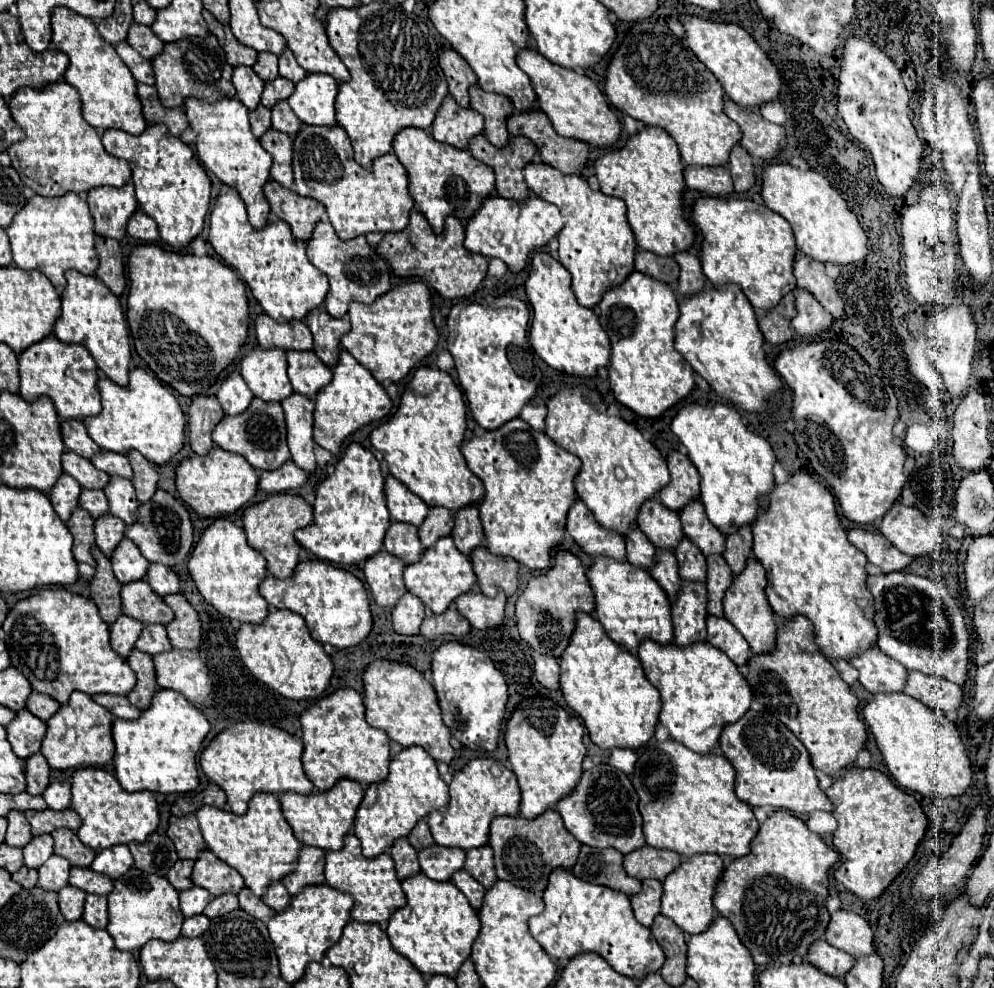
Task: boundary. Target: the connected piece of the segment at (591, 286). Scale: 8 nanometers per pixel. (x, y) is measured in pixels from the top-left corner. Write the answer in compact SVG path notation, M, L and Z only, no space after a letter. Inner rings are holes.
M545 163L523 167L529 189L543 201L559 207L565 225L559 231L559 261L573 277L573 293L583 307L593 307L601 295L619 285L633 271L637 251L635 237L625 219L625 203L601 191L593 191L579 175L563 175Z

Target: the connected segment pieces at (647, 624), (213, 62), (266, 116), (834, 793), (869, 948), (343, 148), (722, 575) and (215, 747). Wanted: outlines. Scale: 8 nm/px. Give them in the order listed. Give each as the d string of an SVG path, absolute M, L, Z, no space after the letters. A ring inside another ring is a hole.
M593 557L587 579L595 595L595 617L615 643L623 645L627 651L635 651L643 639L659 643L673 641L669 597L653 581L649 571L627 561L615 561L613 557Z
M213 33L207 37L183 37L175 43L165 43L163 51L151 59L151 67L155 71L159 101L165 107L181 107L185 97L195 97L207 103L235 97L235 87L231 83L233 67L227 63L225 51Z
M259 103L257 109L249 111L249 119L251 119L251 129L255 137L261 137L271 127L271 111L263 103Z
M845 767L833 785L825 789L825 795L831 799L831 815L839 823L833 833L833 845L841 855L835 879L863 901L877 899L913 857L917 843L927 831L929 819L913 795L893 785L893 781L877 769Z
M839 909L831 913L831 921L825 931L825 939L829 945L843 949L845 953L857 957L875 953L873 949L873 931L869 923L853 911Z
M301 125L299 133L293 135L293 173L295 191L323 203L329 223L343 239L353 239L371 231L401 231L407 227L413 199L409 195L405 167L395 153L387 153L377 157L371 169L365 169L353 159L351 141L341 125L333 125L331 129Z
M709 555L707 557L707 597L709 597L709 605L707 611L713 615L723 615L723 595L727 591L727 587L731 585L731 569L727 565L727 561L723 559L723 555Z
M239 721L211 739L211 743L203 749L199 763L203 773L225 791L231 811L243 815L247 811L251 793L267 791L281 795L285 791L295 791L307 795L313 791L313 783L305 777L301 765L301 753L303 743L295 735L273 725Z

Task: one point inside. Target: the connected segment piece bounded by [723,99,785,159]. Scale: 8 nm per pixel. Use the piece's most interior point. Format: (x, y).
(762, 139)

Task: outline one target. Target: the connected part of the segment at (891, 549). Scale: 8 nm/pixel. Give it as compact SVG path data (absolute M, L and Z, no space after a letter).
M849 529L847 539L859 547L867 561L877 565L883 573L901 571L911 563L911 557L901 553L895 545L891 545L881 533L869 531L869 529Z

